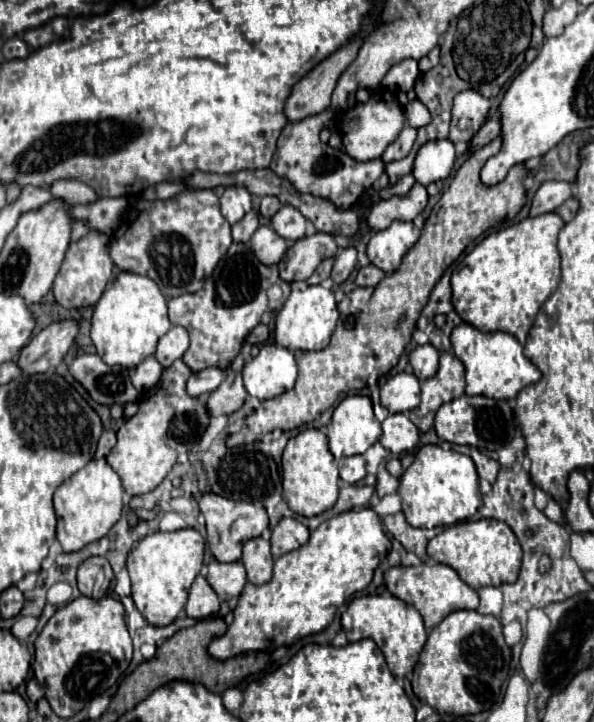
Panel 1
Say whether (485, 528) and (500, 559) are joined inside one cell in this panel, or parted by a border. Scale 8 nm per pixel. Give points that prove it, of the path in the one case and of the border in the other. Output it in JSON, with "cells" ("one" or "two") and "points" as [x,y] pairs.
{"cells":"one","points":[[489,543]]}

